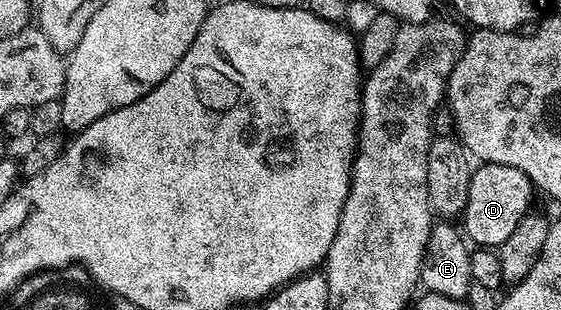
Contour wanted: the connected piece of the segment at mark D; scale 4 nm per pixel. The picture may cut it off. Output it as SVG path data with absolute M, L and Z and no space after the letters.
M487 162L479 165L468 188L468 204L464 215L465 237L478 248L497 248L504 244L504 240L512 236L516 224L520 224L525 214L531 213L530 197L533 194L536 194L535 187L524 172L504 164Z

